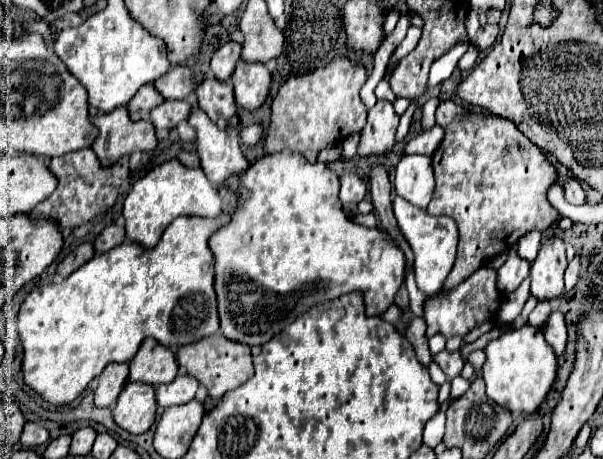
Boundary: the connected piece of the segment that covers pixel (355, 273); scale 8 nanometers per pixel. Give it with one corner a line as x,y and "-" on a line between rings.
289,149
265,155
253,163
245,175
229,179
229,187
247,191
243,205
231,223
215,231
209,247
215,255
215,291
219,299
221,331
245,345
265,345
281,329
309,307
337,299
345,293
365,291
367,315
383,315
395,301
395,293
405,281
405,255
397,243
381,229
369,229
345,217
337,199
339,177
325,163
307,163
301,153

